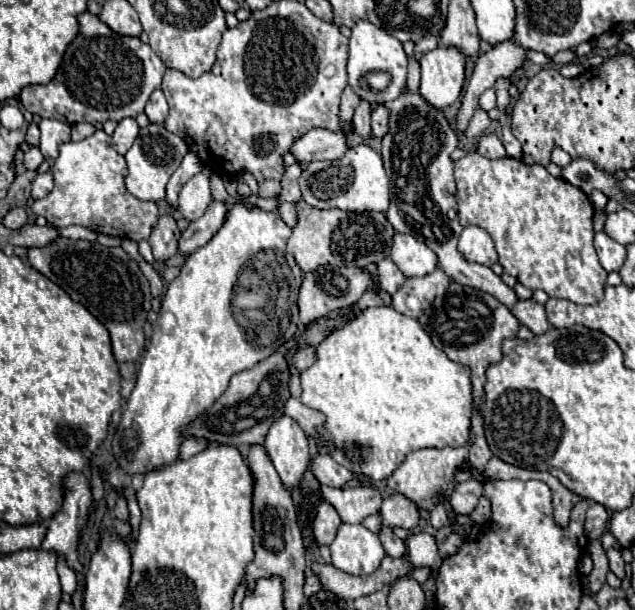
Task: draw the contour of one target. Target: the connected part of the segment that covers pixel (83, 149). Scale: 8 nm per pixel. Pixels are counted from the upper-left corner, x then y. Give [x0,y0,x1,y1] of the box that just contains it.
[31,131,159,241]

